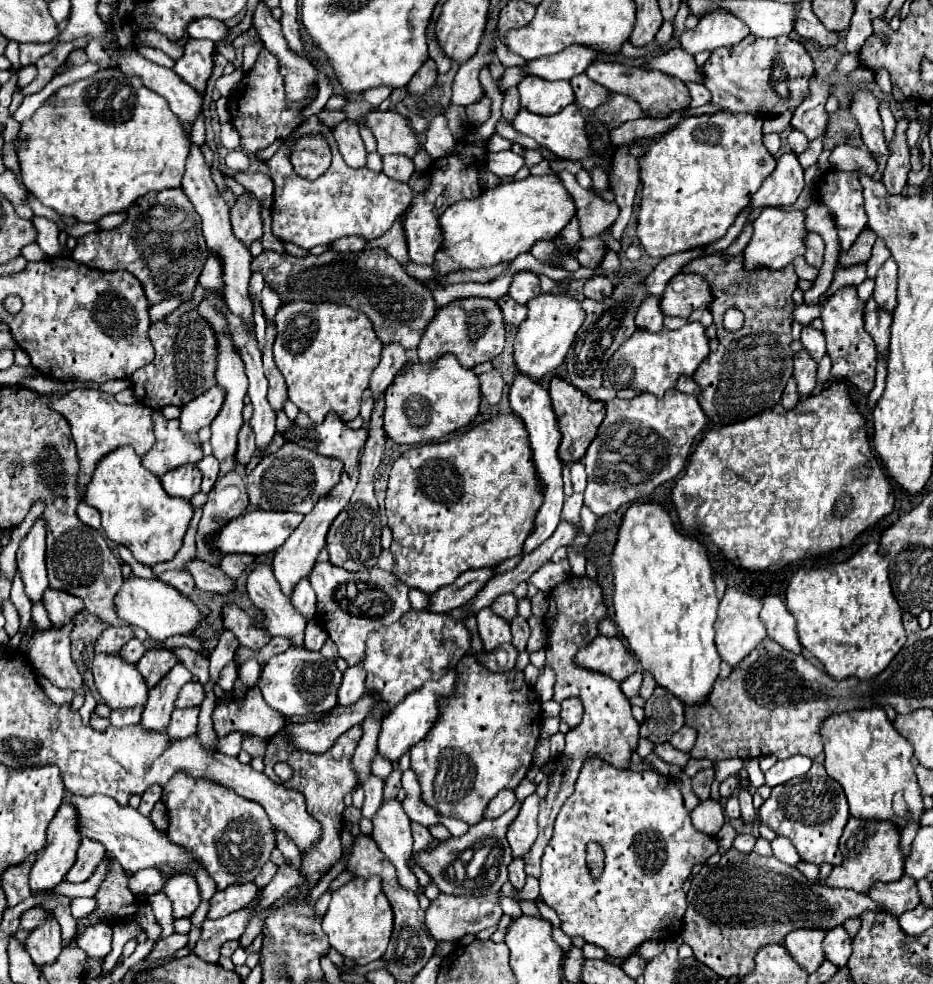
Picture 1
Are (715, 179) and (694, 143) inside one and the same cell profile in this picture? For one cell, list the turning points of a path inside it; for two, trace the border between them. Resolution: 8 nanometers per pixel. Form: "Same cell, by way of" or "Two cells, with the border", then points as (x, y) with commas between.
Same cell, by way of (706, 161)

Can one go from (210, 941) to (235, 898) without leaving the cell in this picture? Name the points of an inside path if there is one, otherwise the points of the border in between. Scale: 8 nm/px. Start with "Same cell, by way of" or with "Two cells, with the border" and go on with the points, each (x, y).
Two cells, with the border (207, 918), (211, 920), (223, 918), (223, 916), (228, 916), (233, 912), (238, 912), (240, 909), (247, 908), (255, 900)

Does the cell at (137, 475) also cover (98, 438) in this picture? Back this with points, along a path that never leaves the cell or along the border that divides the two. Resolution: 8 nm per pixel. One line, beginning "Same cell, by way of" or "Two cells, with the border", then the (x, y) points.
Two cells, with the border (83, 498), (86, 496), (87, 486), (91, 483), (97, 464), (107, 454), (113, 452), (113, 450), (123, 446), (132, 446), (133, 450), (142, 459)

